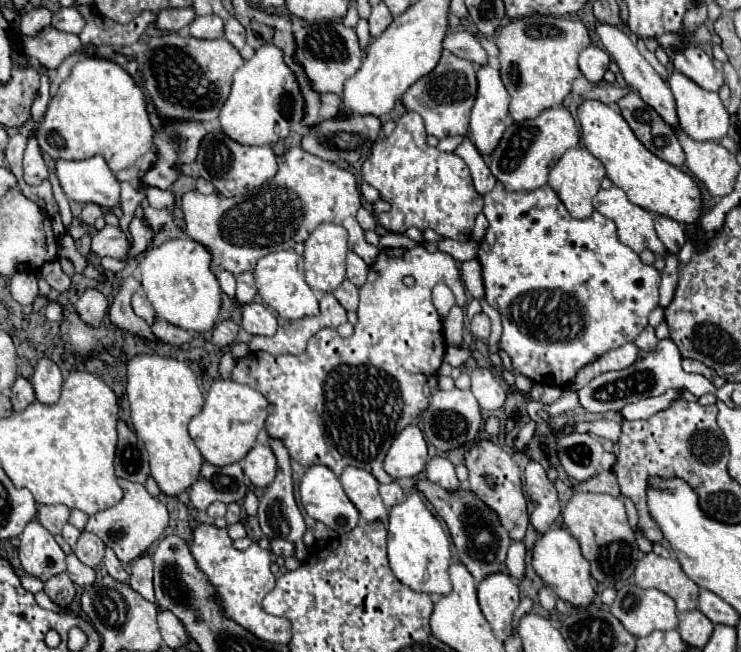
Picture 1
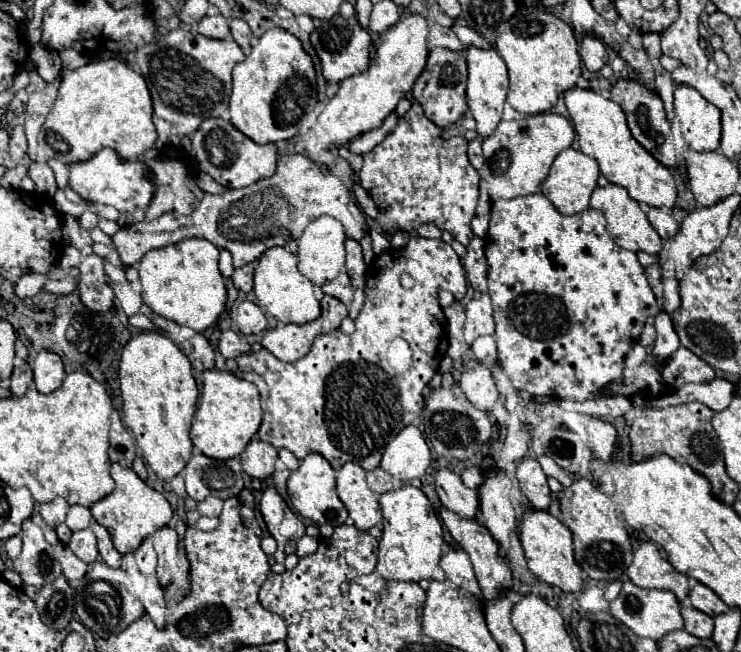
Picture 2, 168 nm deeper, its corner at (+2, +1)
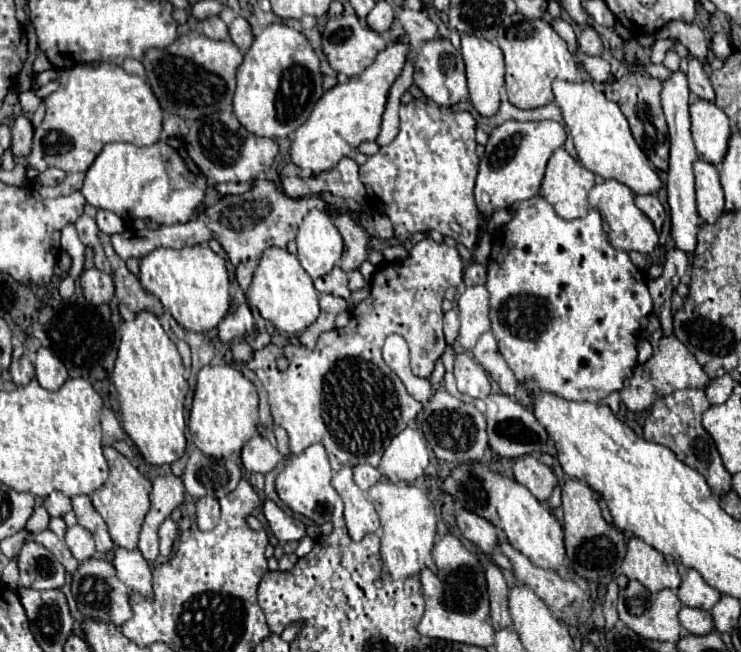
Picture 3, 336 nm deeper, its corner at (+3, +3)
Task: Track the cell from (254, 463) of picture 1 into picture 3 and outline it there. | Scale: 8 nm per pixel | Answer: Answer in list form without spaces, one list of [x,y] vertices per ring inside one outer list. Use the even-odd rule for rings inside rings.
[[[257,433],[245,443],[241,459],[243,459],[243,467],[247,471],[257,471],[257,473],[265,475],[283,459],[283,455],[269,443],[267,437]]]

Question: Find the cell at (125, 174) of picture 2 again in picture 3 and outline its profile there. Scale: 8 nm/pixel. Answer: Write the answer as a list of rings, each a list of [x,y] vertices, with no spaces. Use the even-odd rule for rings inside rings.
[[[109,143],[89,167],[81,193],[97,209],[109,209],[123,219],[151,219],[159,225],[187,223],[203,203],[207,177],[189,167],[187,159],[165,143],[135,147],[129,143]]]

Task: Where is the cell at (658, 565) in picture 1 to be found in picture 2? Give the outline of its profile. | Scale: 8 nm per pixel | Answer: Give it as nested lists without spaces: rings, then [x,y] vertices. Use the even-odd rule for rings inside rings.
[[[650,541],[642,543],[636,549],[634,561],[628,567],[628,577],[638,587],[656,587],[672,591],[680,603],[688,599],[690,589],[694,585],[690,577],[674,571],[674,567],[666,559],[662,559],[660,551]]]

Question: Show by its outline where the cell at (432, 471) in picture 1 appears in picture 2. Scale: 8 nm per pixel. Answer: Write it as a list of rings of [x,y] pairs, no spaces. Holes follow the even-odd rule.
[[[440,469],[436,473],[434,487],[444,507],[448,507],[450,511],[462,517],[474,517],[474,511],[478,505],[476,491],[466,487],[460,475],[456,475],[452,469]]]

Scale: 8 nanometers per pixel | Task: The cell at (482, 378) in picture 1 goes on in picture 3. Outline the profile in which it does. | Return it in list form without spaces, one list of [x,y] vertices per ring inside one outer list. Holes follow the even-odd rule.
[[[465,353],[455,355],[453,375],[455,375],[455,383],[461,395],[467,395],[471,399],[485,399],[491,391],[487,371],[473,357]]]

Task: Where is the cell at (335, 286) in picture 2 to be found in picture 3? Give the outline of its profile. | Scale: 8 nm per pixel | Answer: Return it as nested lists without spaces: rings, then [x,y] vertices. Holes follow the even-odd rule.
[[[333,267],[325,277],[319,277],[315,281],[315,289],[319,293],[331,293],[331,295],[337,295],[343,299],[351,297],[351,291],[347,287],[347,275],[339,267]]]

